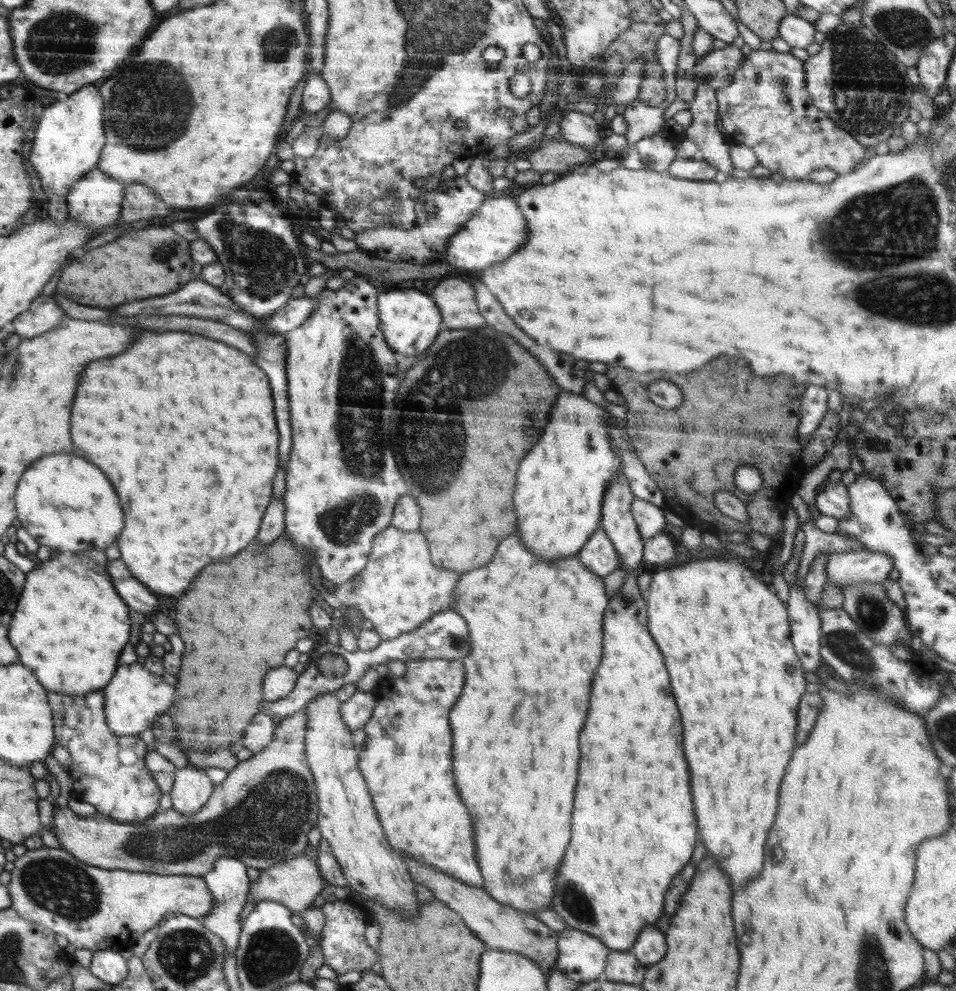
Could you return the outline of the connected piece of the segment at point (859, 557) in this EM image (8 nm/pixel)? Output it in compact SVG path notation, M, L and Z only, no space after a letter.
M868 551L832 553L825 567L827 582L842 588L859 582L884 582L894 569L888 553Z

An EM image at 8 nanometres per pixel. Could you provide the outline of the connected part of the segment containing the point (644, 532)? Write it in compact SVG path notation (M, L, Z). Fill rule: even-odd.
M638 498L632 501L631 513L635 518L640 537L642 537L644 542L665 529L667 521L662 511L663 508L651 502Z

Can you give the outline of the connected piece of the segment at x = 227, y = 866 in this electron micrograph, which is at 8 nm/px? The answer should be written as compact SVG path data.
M222 857L213 865L213 869L202 877L213 893L213 909L210 909L210 912L202 918L204 925L223 942L226 952L236 953L242 928L240 914L246 904L246 896L249 896L250 880L246 874L246 865L241 860Z

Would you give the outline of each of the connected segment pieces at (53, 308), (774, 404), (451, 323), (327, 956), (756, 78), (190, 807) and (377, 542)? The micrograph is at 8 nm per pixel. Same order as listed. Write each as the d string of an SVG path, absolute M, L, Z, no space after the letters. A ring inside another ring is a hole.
M40 294L29 306L29 309L18 316L9 328L23 341L52 330L64 318L66 318L64 311L51 295Z
M722 356L708 362L702 370L688 374L688 382L686 382L686 374L674 374L674 380L678 382L684 380L682 382L684 404L679 406L678 410L656 410L657 406L646 396L646 384L648 380L654 378L646 376L646 372L638 374L624 368L610 368L606 376L610 380L610 389L620 392L624 397L627 408L625 430L637 452L637 458L663 492L664 508L678 514L688 526L702 531L704 535L740 532L748 536L749 533L757 532L765 535L766 538L771 536L772 547L774 547L781 543L784 511L791 497L798 492L801 479L811 469L802 460L804 446L800 444L798 432L801 421L801 398L806 386L796 384L785 374L757 378L748 368L748 365L740 366L738 358ZM744 465L755 466L762 475L763 483L756 492L745 493L737 488L735 470ZM720 490L726 490L742 500L748 512L747 522L740 523L715 507L714 494Z
M460 277L442 279L431 294L443 321L449 329L478 328L486 325L477 307L477 294L473 284Z
M341 899L327 902L320 910L325 916L325 927L322 930L321 948L324 955L324 964L328 964L337 974L344 974L351 970L366 972L370 964L376 962L376 952L366 944L364 940L364 928L368 922L368 916L362 912L364 905L358 905L351 899Z
M768 46L753 51L736 70L730 84L715 91L717 116L720 117L720 124L724 128L724 138L728 143L751 148L757 156L759 165L767 169L768 174L778 172L785 179L802 180L807 179L813 170L828 167L841 175L848 174L862 160L866 160L863 140L855 139L844 129L836 126L826 113L814 106L805 87L804 62L795 58L794 54L780 54Z
M192 765L177 769L175 772L171 796L171 809L180 815L198 813L205 806L215 789L210 778Z
M393 525L373 540L368 564L352 580L334 592L321 592L321 599L334 609L355 606L384 640L390 640L420 628L430 618L453 606L460 573L438 567L430 555L429 542L420 530L402 532Z

